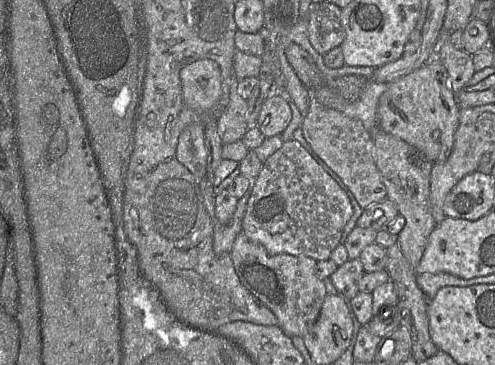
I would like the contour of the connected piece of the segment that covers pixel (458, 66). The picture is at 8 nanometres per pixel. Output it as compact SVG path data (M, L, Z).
M443 28L433 46L432 59L439 60L447 70L449 85L456 94L463 90L466 83L476 72L472 55L464 49L456 49L450 42L450 35Z

